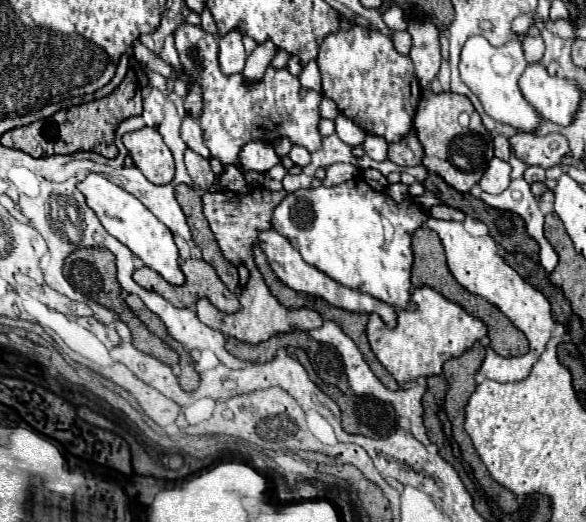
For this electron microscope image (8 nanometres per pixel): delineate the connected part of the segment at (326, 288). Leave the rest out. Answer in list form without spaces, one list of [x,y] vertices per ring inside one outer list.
[[[274,228],[260,232],[258,238],[260,238],[260,248],[262,248],[262,250],[266,252],[266,256],[268,256],[270,268],[274,270],[274,274],[276,274],[288,288],[292,288],[292,290],[296,290],[296,292],[310,294],[310,296],[318,296],[318,298],[322,298],[322,300],[326,300],[326,302],[330,302],[330,304],[334,304],[334,306],[338,306],[338,308],[350,310],[350,312],[366,312],[366,314],[376,312],[376,314],[380,314],[380,318],[386,322],[388,328],[394,328],[394,326],[396,326],[396,310],[394,310],[390,304],[386,304],[386,302],[382,302],[382,300],[376,300],[376,298],[372,298],[372,296],[368,296],[368,294],[364,294],[364,292],[358,292],[358,290],[354,290],[354,288],[342,286],[340,282],[332,280],[330,276],[326,276],[326,274],[320,272],[318,268],[314,268],[312,264],[304,262],[304,258],[300,256],[300,252],[298,252],[282,234],[278,234]]]

